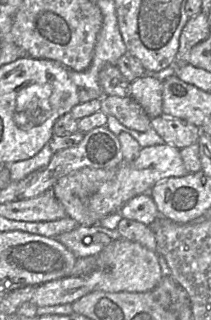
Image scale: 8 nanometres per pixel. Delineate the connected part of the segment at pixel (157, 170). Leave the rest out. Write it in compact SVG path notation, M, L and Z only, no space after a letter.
M155 145L140 150L139 155L130 163L123 162L118 166L115 177L103 183L90 197L89 210L98 216L98 221L115 213L135 196L149 193L151 188L165 179L183 177L189 172L184 166L180 149L167 145Z

